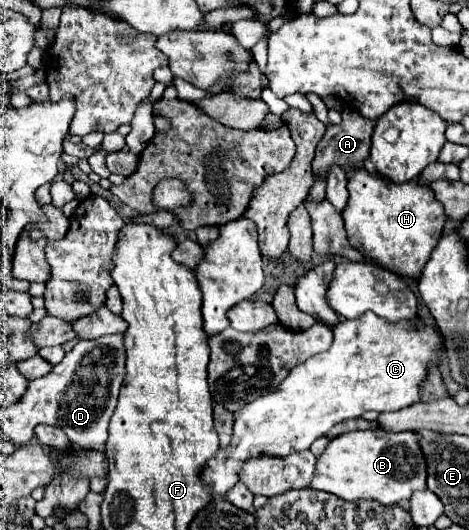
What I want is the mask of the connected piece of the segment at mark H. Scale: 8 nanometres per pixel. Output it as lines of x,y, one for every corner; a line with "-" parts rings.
352,168
346,172
348,178
348,202
346,208
342,210
342,218
346,222
346,232
350,244
364,256
370,258
372,262
400,274
412,280
418,280
422,274
424,264
428,262
432,250
436,248
442,230
446,226
448,216
444,214
444,206
434,198
434,192
430,186
420,186
420,182
404,182
404,184
394,184
388,182
380,174
370,174
366,168

